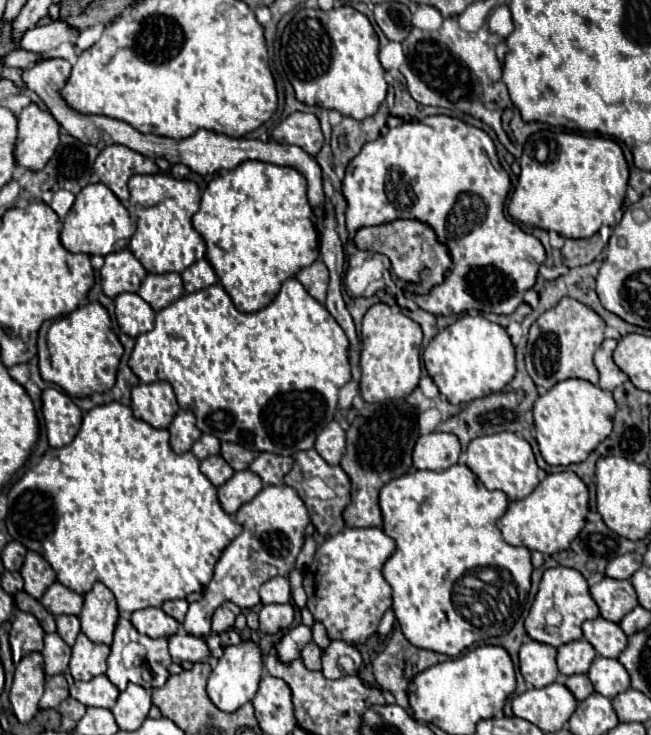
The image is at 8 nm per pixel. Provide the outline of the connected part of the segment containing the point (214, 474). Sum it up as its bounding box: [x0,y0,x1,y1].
[200,455,234,487]

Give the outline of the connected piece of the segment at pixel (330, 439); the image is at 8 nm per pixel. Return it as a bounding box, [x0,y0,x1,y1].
[314,421,346,465]

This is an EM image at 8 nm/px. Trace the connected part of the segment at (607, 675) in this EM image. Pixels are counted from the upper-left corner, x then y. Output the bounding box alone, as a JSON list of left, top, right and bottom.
[588,657,630,699]

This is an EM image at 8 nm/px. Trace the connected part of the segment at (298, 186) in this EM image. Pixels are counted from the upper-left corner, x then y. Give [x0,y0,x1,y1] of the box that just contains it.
[192,161,320,311]

